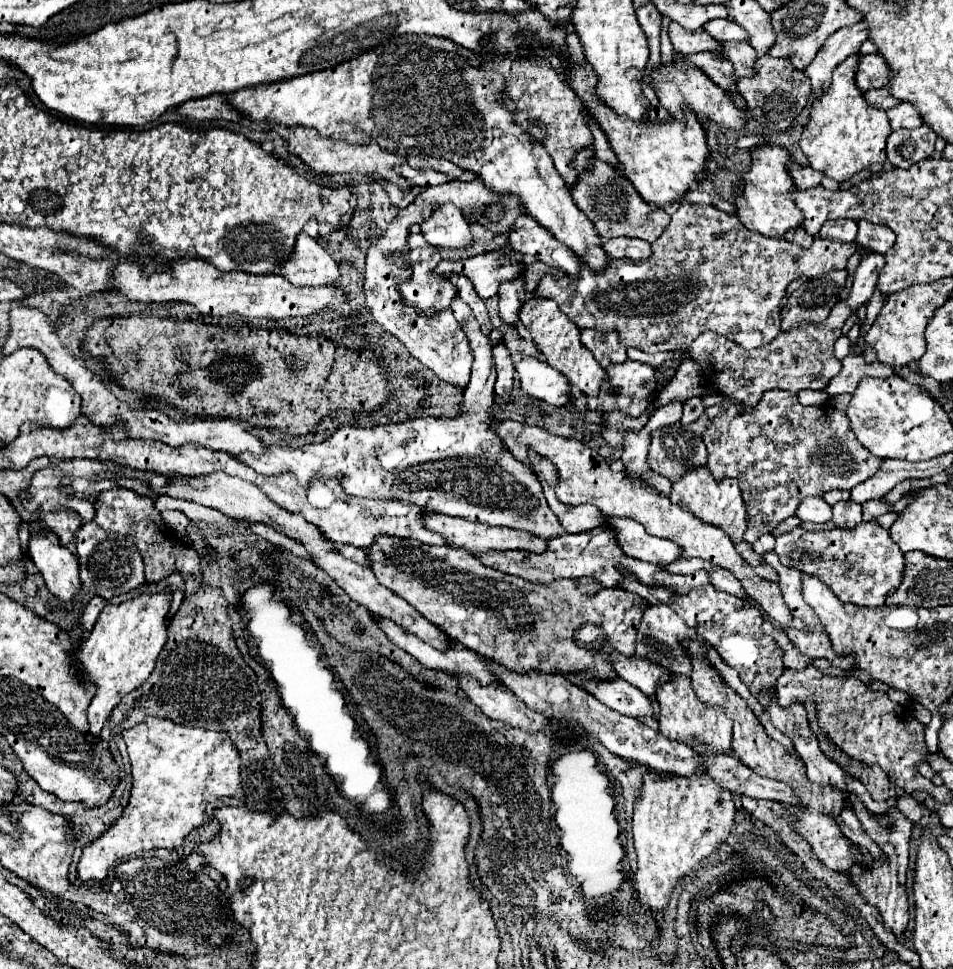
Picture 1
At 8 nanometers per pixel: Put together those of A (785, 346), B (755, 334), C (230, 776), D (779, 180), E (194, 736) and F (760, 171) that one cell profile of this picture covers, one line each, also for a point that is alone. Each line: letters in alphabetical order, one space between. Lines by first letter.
A
B
C E
D F

